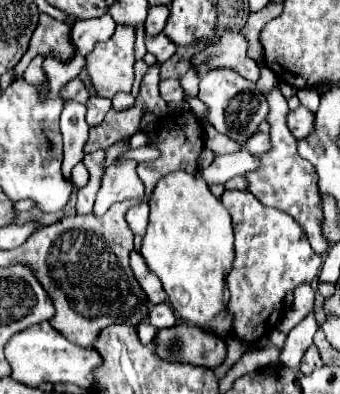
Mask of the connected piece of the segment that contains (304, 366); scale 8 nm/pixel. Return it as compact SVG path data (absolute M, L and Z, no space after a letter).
M313 344L313 346L309 346L307 352L303 354L299 370L301 370L303 374L311 374L311 372L313 372L317 366L321 366L321 364L323 364L323 362L321 362L321 358L319 358L319 350L317 350L315 344Z

